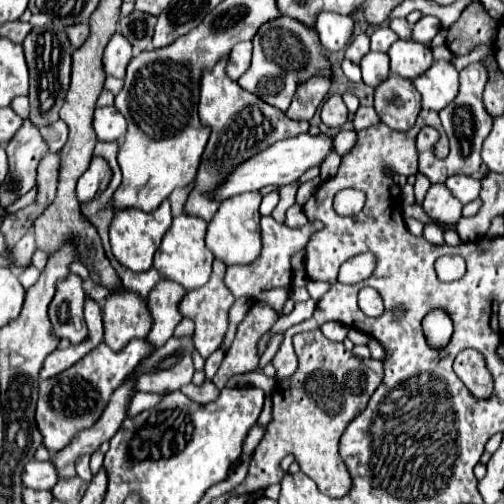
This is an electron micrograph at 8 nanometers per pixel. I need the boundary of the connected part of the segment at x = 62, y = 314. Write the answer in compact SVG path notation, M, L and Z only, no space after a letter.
M69 275L65 281L59 281L55 299L49 305L49 319L57 337L67 337L71 343L85 339L87 325L83 319L83 303L85 291L81 277Z

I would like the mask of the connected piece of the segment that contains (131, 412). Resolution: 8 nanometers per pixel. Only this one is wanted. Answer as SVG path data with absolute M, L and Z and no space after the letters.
M135 393L135 397L131 397L131 403L127 407L127 415L129 417L135 417L141 411L151 409L159 401L161 401L161 397L155 397L155 393Z

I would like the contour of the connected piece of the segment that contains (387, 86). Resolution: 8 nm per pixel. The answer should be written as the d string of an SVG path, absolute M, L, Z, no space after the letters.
M389 75L375 87L373 93L375 111L379 119L395 131L407 131L415 125L421 111L419 93L409 79Z

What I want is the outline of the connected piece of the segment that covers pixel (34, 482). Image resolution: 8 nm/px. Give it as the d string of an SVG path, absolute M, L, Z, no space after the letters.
M33 459L23 467L21 481L29 489L51 489L57 483L57 473L55 473L55 467L51 465L51 461L41 463L41 461Z

